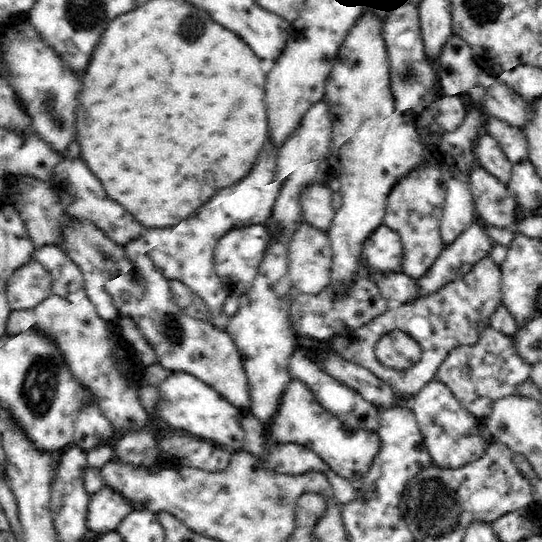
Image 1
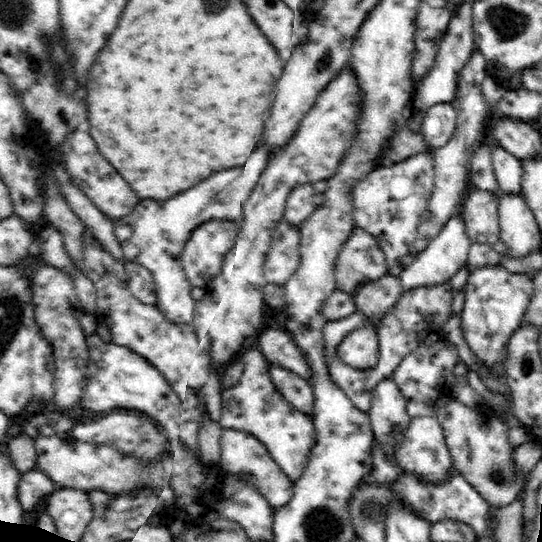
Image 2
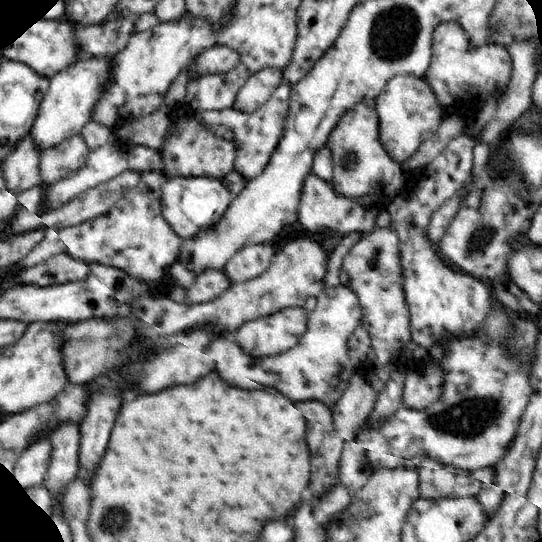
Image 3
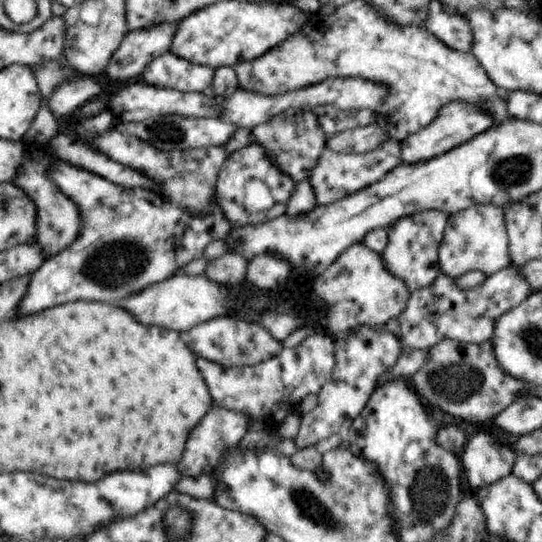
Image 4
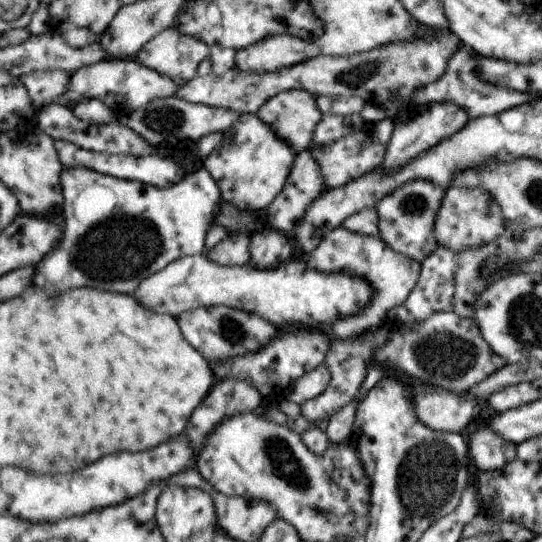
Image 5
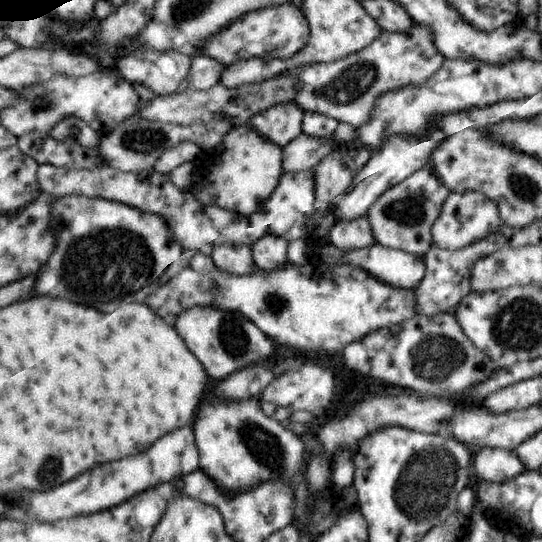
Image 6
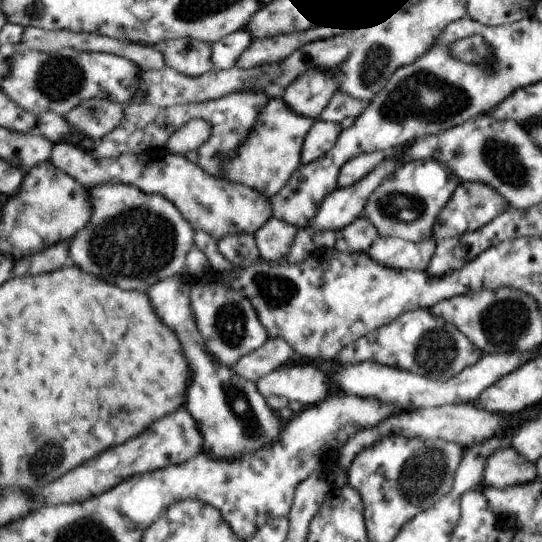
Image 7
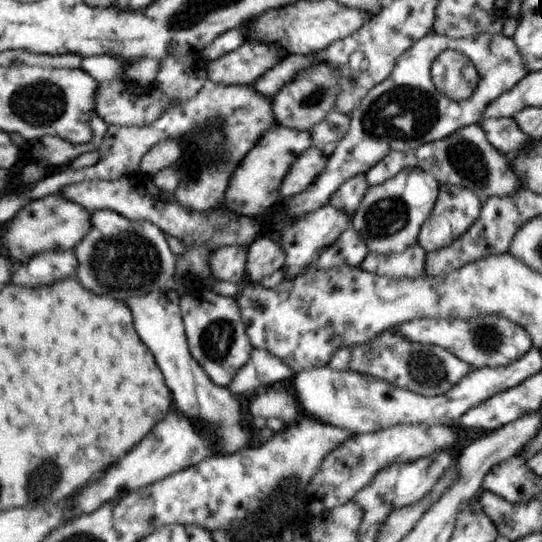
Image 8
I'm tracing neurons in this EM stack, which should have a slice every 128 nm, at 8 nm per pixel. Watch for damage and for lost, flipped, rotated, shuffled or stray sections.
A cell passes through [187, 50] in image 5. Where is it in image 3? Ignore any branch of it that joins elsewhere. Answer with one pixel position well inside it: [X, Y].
[58, 162]

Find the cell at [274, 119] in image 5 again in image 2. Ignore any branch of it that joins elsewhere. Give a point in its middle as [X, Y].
[358, 350]

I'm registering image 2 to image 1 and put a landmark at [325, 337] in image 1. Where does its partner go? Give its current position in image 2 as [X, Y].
[285, 330]

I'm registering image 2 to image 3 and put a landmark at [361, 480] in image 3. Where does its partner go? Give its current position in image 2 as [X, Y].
[62, 181]

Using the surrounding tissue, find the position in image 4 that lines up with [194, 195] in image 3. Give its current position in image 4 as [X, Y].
[258, 186]

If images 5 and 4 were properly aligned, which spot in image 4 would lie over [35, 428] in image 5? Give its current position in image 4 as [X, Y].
[33, 437]

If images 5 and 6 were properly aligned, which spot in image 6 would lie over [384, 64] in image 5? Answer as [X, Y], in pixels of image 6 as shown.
[364, 80]

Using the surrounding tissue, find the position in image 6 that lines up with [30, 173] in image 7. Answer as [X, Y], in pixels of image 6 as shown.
[11, 194]

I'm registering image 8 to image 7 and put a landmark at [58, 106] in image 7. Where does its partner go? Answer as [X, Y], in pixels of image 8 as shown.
[39, 129]

